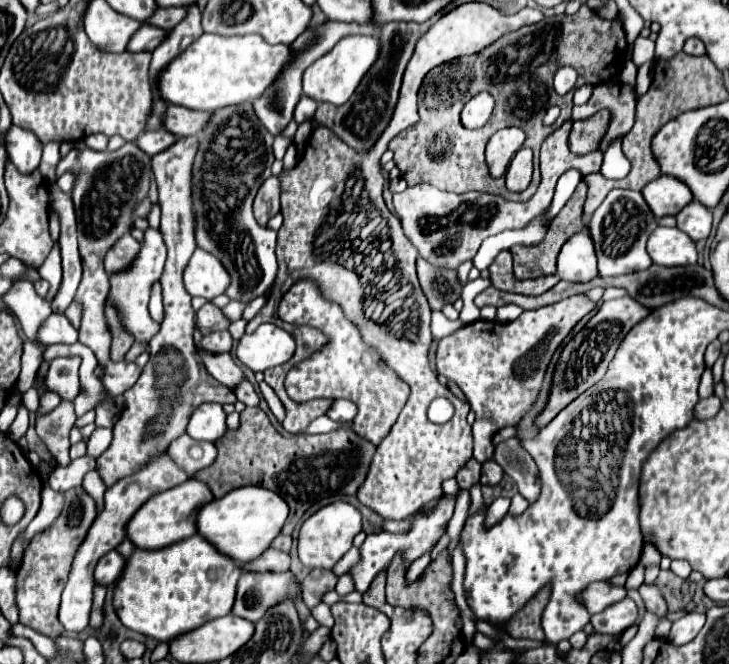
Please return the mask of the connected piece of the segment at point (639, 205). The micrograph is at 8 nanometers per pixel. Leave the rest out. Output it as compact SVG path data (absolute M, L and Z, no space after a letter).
M613 189L599 205L599 209L593 213L589 223L589 231L599 259L599 275L613 277L613 275L627 275L649 269L653 261L645 247L651 231L655 229L657 229L657 219L639 191Z

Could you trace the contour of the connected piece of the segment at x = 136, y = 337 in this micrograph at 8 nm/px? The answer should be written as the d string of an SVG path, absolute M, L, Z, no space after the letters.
M147 227L145 237L141 241L141 249L139 249L137 257L131 261L131 267L109 275L111 289L109 289L107 301L113 303L113 307L117 309L123 331L127 331L133 337L133 341L141 343L141 345L147 345L151 341L151 337L155 337L155 333L159 331L159 323L153 321L147 311L147 303L149 303L151 285L153 285L153 281L157 281L161 277L163 263L165 263L165 241L161 235L163 233L159 229Z

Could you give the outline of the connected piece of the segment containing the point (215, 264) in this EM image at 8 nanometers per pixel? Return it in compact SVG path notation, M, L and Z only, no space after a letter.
M195 249L183 271L185 289L193 297L205 297L211 301L217 295L223 295L227 285L231 285L231 277L223 263L203 249Z

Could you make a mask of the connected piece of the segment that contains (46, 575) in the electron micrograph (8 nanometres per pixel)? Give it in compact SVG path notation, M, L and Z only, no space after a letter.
M81 487L69 489L65 493L63 511L53 523L53 527L31 541L31 549L27 549L27 555L23 557L21 567L17 569L17 607L19 621L23 625L51 639L57 639L63 633L63 627L57 621L61 593L71 571L71 561L75 559L75 549L79 549L83 537L87 537L87 529L95 521L95 517L95 501Z

